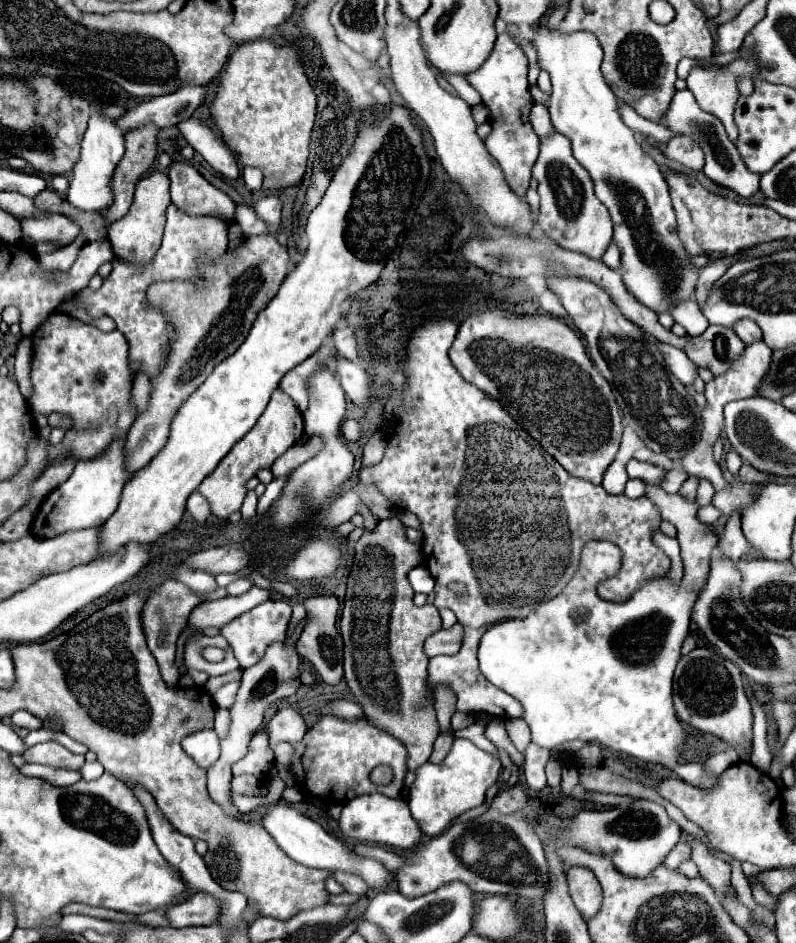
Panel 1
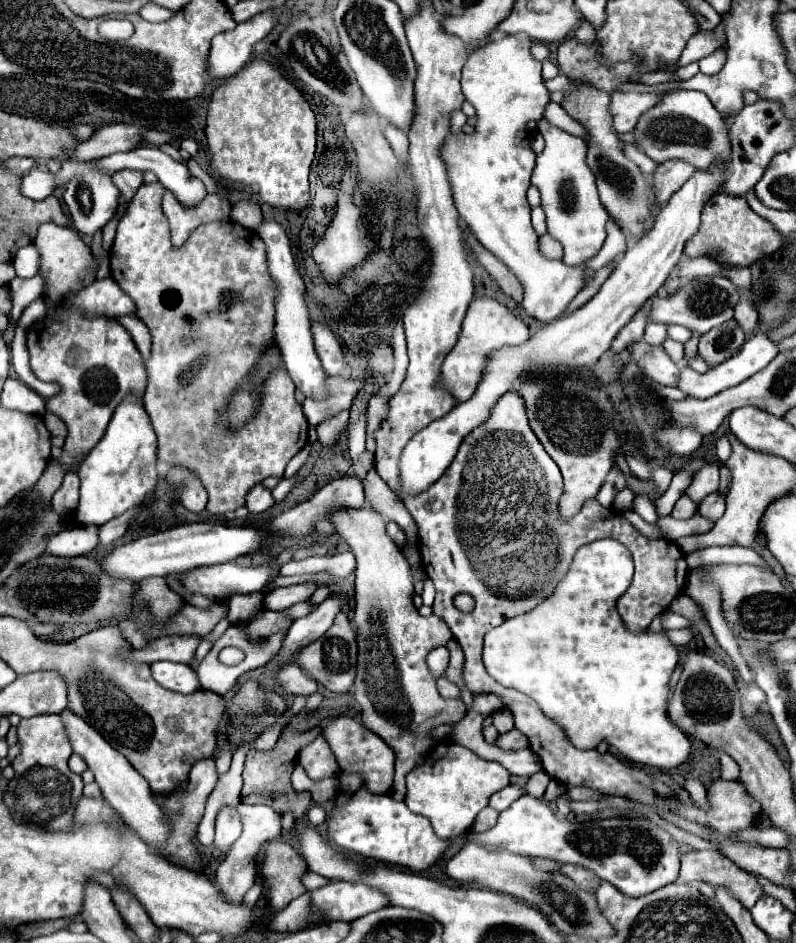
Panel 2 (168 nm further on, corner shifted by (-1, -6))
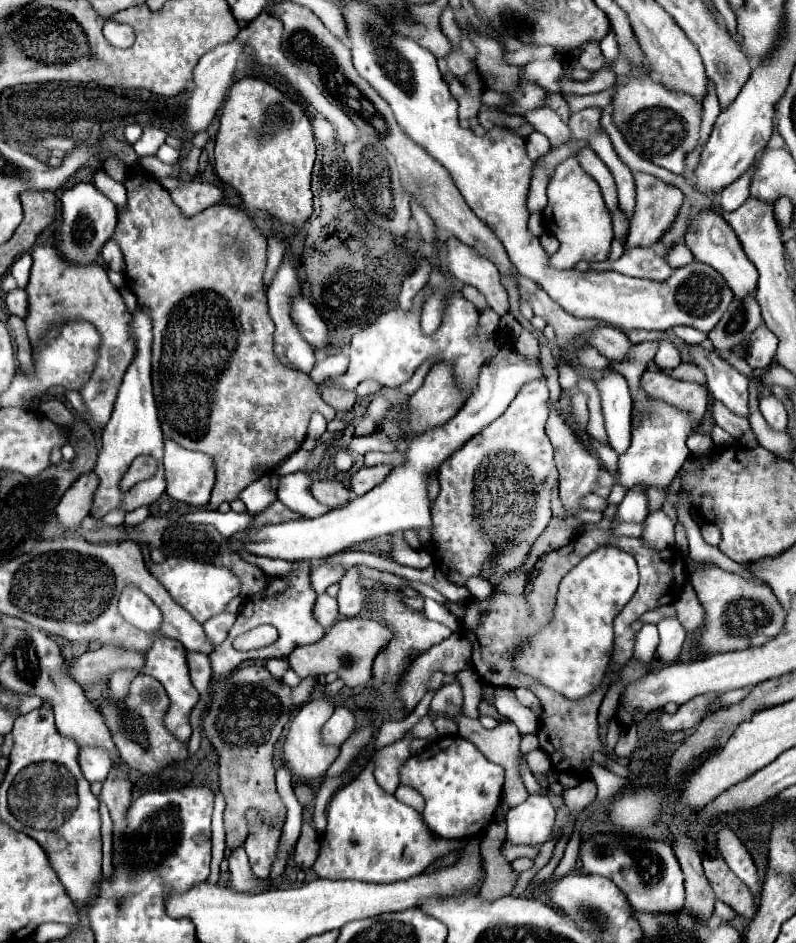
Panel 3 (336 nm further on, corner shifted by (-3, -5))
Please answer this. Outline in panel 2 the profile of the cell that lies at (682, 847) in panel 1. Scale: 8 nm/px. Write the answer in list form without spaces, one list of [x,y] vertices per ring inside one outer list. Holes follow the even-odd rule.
[[[687,851],[681,855],[681,881],[709,883],[711,887],[725,887],[745,907],[751,909],[763,895],[757,881],[731,859],[719,851]]]

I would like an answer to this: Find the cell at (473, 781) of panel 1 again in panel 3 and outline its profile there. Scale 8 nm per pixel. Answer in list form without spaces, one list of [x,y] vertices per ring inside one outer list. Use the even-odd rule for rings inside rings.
[[[443,736],[427,746],[417,756],[411,756],[399,770],[401,784],[413,786],[425,798],[423,820],[425,824],[439,836],[439,838],[467,838],[475,834],[483,834],[483,828],[489,826],[493,820],[493,812],[501,800],[503,788],[503,768],[499,764],[489,762],[469,740],[461,736]]]

